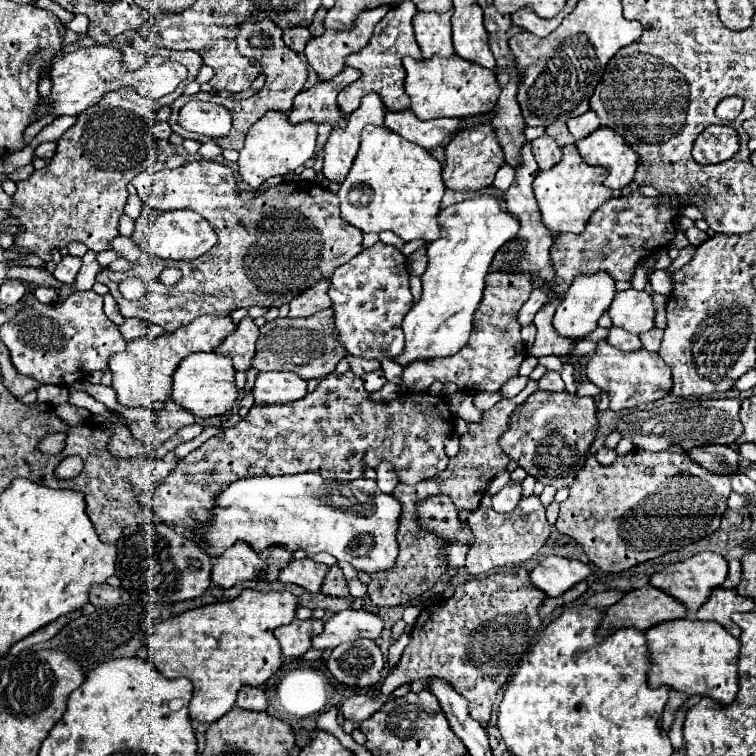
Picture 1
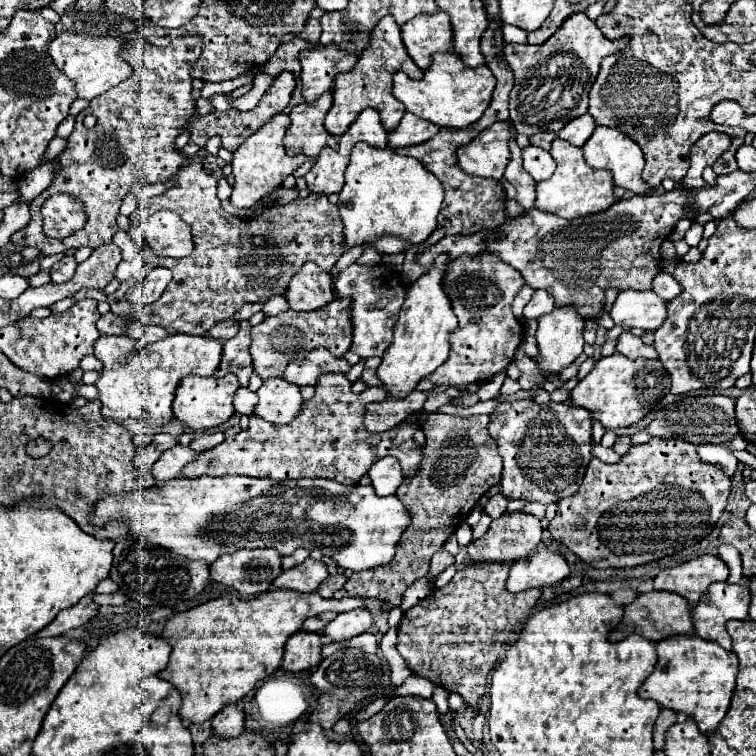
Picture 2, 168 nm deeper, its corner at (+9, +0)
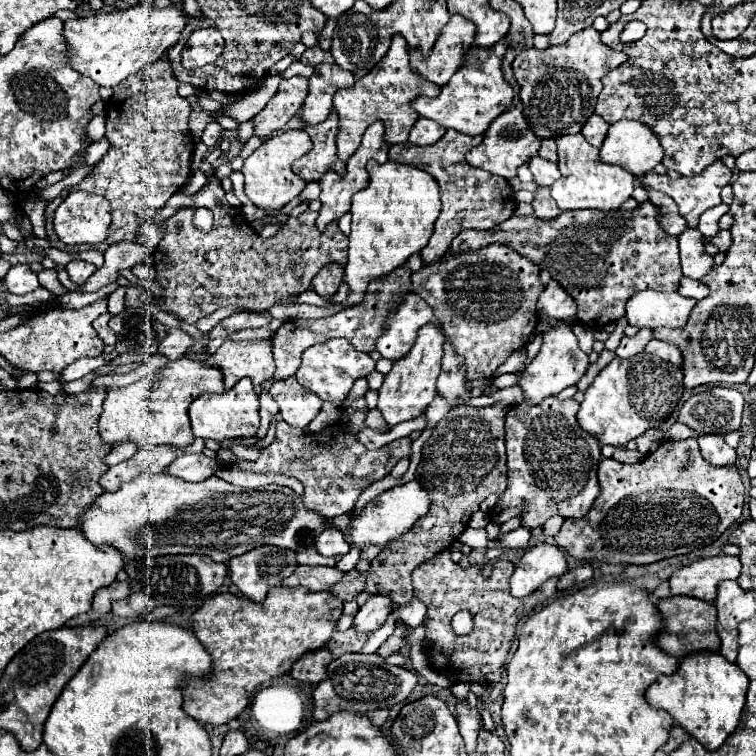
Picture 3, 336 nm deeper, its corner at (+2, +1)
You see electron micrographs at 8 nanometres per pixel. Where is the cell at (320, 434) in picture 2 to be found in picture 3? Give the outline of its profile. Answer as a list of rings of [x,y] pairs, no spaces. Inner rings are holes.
[[[353,403],[343,411],[349,415],[349,421],[339,421],[327,427],[325,431],[311,435],[301,429],[289,427],[285,421],[277,421],[275,439],[271,445],[261,449],[261,457],[257,461],[241,459],[237,465],[245,471],[283,473],[297,477],[305,487],[305,507],[309,507],[309,511],[317,511],[321,517],[337,517],[343,513],[351,513],[363,489],[367,489],[373,481],[379,481],[389,475],[389,471],[401,457],[411,455],[411,439],[403,437],[389,443],[387,447],[369,451],[361,443],[357,443],[357,431],[365,427],[363,421],[367,409],[359,409],[359,403]]]

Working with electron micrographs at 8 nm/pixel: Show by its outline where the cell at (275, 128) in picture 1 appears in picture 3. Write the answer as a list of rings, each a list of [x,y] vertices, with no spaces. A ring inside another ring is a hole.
[[[285,131],[277,137],[271,137],[253,155],[249,155],[241,173],[245,175],[245,195],[253,201],[253,205],[265,211],[277,211],[295,199],[305,189],[305,183],[291,171],[291,165],[311,149],[313,143],[305,131]]]

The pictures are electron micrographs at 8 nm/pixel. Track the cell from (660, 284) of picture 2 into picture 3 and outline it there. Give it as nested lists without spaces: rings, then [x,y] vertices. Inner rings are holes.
[[[683,277],[681,279],[681,285],[677,289],[681,295],[685,297],[693,297],[693,299],[703,299],[709,295],[709,287],[705,287],[705,283],[701,281],[693,281],[689,277]]]

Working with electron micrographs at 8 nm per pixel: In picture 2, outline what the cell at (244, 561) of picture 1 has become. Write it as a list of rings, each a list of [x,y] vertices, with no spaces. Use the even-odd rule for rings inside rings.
[[[236,550],[234,554],[222,554],[210,566],[210,578],[224,586],[238,590],[242,596],[262,594],[270,588],[272,580],[280,574],[280,554],[274,550]]]

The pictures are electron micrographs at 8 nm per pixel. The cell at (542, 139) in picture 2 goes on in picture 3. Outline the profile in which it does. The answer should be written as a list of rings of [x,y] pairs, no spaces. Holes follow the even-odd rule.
[[[543,139],[543,141],[541,141],[539,157],[547,159],[547,161],[553,161],[553,163],[557,163],[557,161],[559,161],[559,157],[557,157],[557,145],[555,145],[555,139]]]

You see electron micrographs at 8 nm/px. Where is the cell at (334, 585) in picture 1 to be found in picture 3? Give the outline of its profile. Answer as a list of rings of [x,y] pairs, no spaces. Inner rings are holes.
[[[357,569],[345,573],[343,579],[331,587],[331,591],[343,601],[353,601],[359,593],[365,591],[365,573],[359,573]]]

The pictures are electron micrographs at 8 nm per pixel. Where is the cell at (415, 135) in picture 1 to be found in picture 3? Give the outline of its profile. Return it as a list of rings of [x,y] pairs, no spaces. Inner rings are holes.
[[[421,117],[411,129],[409,143],[413,143],[413,145],[433,145],[443,137],[443,133],[445,133],[445,129],[441,125]]]

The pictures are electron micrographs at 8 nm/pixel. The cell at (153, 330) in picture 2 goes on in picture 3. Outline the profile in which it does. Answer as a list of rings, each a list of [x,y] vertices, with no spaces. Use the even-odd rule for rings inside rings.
[[[167,329],[167,337],[159,345],[159,353],[169,359],[181,359],[191,345],[193,345],[193,339],[185,331]]]

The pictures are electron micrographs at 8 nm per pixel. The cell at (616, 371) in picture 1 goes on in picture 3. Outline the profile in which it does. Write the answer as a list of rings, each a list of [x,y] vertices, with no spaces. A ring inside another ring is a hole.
[[[639,353],[629,359],[615,357],[585,391],[577,421],[581,429],[599,439],[601,445],[625,447],[647,429],[661,427],[677,407],[683,391],[683,371],[673,363],[649,353]]]

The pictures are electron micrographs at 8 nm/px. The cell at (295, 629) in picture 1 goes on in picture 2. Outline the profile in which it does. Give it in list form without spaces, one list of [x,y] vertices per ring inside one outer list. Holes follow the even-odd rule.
[[[294,632],[284,648],[282,668],[288,672],[300,672],[318,666],[322,636],[316,632]]]

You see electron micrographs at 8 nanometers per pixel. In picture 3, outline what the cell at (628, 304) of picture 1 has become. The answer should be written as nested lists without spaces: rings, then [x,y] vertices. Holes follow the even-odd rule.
[[[639,291],[627,301],[627,321],[633,327],[685,327],[695,307],[695,299],[679,293]]]

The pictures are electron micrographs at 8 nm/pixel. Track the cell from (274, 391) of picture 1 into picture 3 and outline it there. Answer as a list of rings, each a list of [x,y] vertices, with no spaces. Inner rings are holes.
[[[295,377],[275,381],[269,393],[277,401],[283,421],[297,429],[305,429],[319,415],[323,405],[323,401],[317,399],[313,391],[305,391]]]

